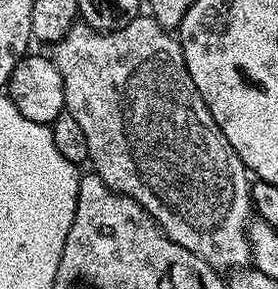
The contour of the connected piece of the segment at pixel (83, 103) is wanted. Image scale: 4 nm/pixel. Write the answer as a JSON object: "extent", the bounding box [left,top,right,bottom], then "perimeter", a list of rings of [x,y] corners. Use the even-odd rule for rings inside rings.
{"extent":[50,17,253,273],"perimeter":[[[148,17],[145,19],[145,23],[140,23],[141,20],[139,18],[132,19],[129,23],[114,31],[96,31],[92,27],[89,27],[87,23],[77,21],[70,29],[70,33],[66,33],[66,37],[62,37],[62,41],[54,44],[50,51],[50,58],[55,63],[58,73],[62,73],[64,106],[67,114],[72,115],[74,121],[78,121],[82,133],[86,133],[90,167],[95,175],[110,189],[114,189],[118,193],[122,193],[126,197],[138,201],[138,205],[142,205],[142,209],[146,209],[148,216],[162,228],[166,233],[166,237],[170,237],[170,241],[182,245],[182,249],[190,249],[190,253],[194,253],[194,257],[206,261],[221,273],[228,273],[233,269],[247,268],[252,258],[251,245],[248,243],[248,227],[250,216],[253,214],[252,196],[250,194],[250,172],[245,167],[244,162],[238,157],[238,153],[234,153],[230,141],[226,141],[222,129],[218,129],[214,117],[210,117],[210,109],[206,109],[206,101],[202,101],[202,97],[198,93],[198,89],[186,69],[186,61],[180,48],[179,38],[171,30],[161,30],[159,24],[153,18]],[[152,35],[156,35],[156,52],[154,52],[154,57],[152,57],[152,65],[150,65],[150,56],[153,54]],[[147,60],[148,65],[146,65],[146,62],[144,63],[145,71],[140,73],[140,83],[142,85],[138,85],[138,91],[140,91],[138,93],[138,107],[120,107],[122,101],[128,99],[124,95],[124,83],[132,75],[136,75],[134,73],[134,65],[138,67],[140,61]]]}

